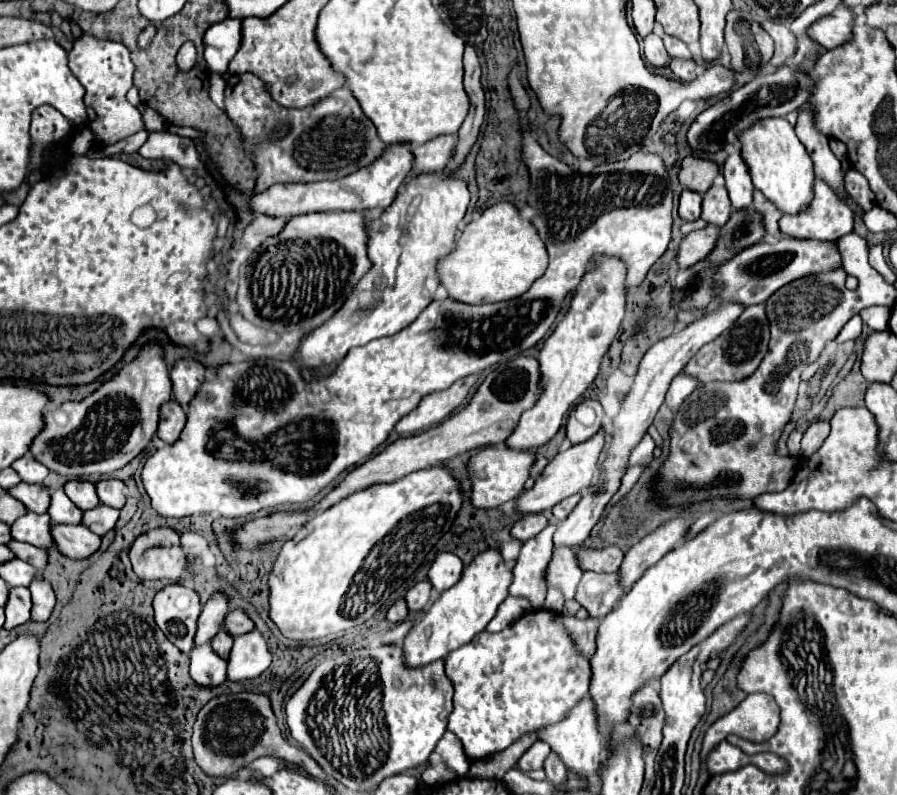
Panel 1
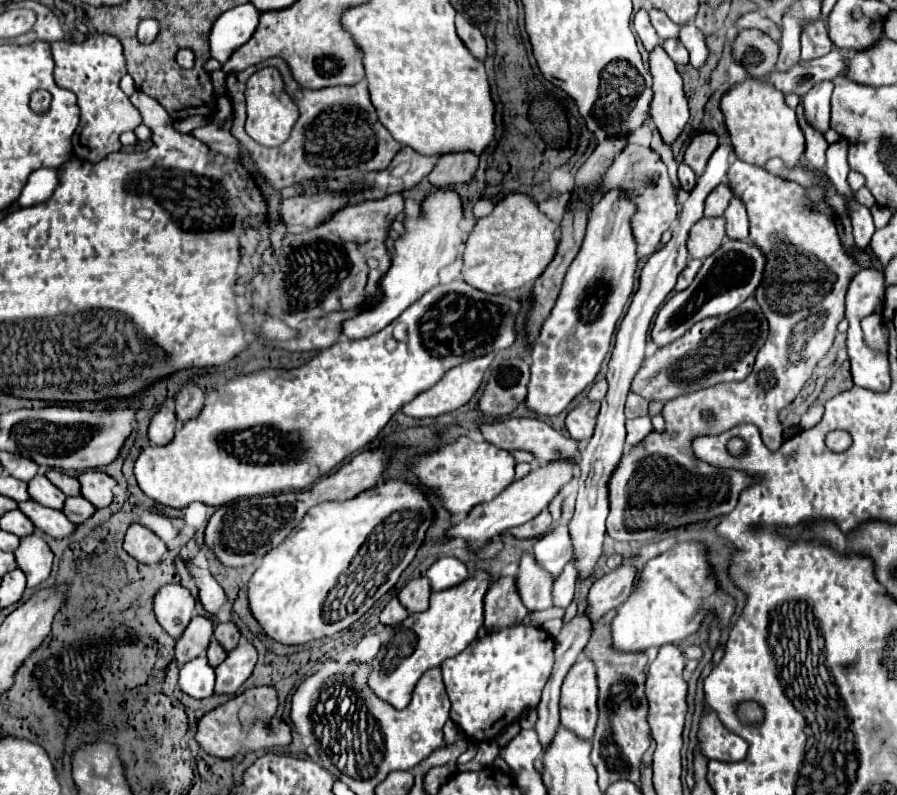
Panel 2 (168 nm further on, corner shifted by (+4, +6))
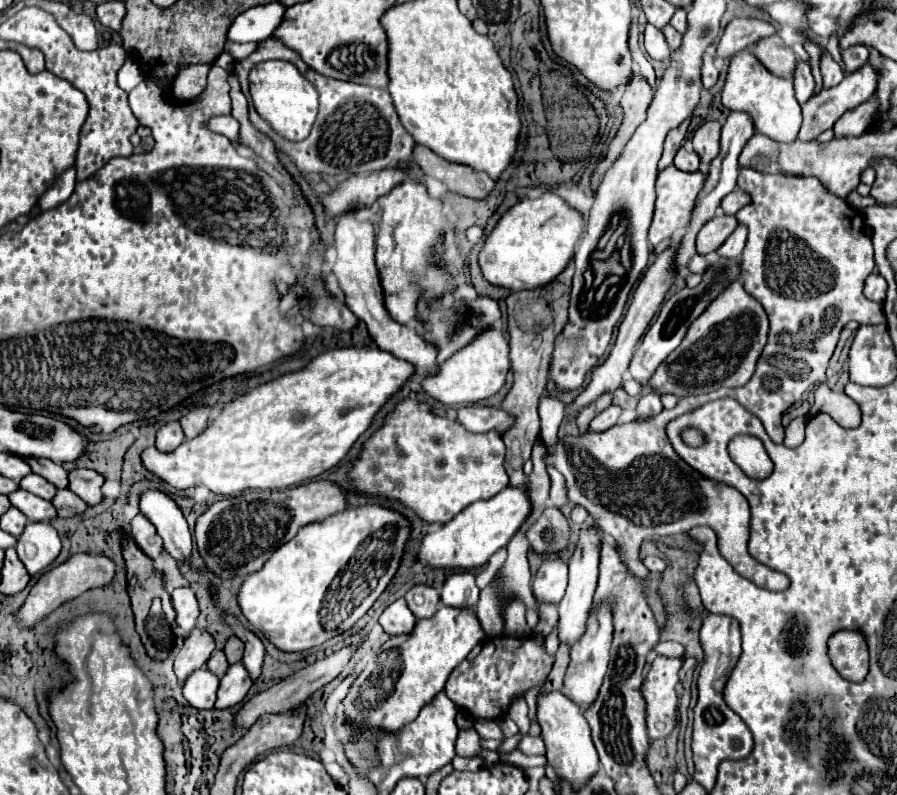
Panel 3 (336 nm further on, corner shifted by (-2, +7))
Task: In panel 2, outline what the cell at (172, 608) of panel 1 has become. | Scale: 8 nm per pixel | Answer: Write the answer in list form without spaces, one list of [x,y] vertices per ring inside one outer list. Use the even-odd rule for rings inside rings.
[[[166,585],[154,597],[154,613],[166,633],[178,639],[194,615],[194,597],[182,585]]]

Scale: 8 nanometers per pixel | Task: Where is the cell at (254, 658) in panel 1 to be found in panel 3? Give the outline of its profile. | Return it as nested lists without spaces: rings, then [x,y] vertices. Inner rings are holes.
[[[242,662],[230,664],[228,672],[220,680],[216,708],[230,708],[240,704],[252,686],[252,678],[248,678],[248,670],[244,670]]]

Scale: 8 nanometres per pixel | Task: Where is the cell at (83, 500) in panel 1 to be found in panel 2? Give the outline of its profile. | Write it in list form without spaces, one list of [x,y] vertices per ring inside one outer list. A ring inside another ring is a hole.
[[[48,469],[44,475],[64,495],[80,495],[80,487],[78,487],[78,479],[76,477],[68,475],[68,473],[62,473],[62,471],[54,471],[54,469]]]

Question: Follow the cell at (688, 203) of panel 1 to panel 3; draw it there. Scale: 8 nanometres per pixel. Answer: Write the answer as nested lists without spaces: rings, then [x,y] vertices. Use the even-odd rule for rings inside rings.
[[[680,148],[678,154],[676,154],[676,158],[674,158],[674,166],[680,168],[680,170],[684,170],[684,172],[696,172],[698,164],[700,164],[698,156],[694,152],[688,152],[686,148]]]

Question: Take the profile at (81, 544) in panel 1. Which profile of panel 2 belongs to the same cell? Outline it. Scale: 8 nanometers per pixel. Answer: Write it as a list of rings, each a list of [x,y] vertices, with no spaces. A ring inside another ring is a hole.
[[[32,499],[28,501],[22,501],[18,503],[18,509],[34,523],[34,527],[50,537],[68,537],[76,525],[70,523],[66,519],[66,515],[62,515],[62,511],[58,509],[50,509],[50,507],[44,507]]]

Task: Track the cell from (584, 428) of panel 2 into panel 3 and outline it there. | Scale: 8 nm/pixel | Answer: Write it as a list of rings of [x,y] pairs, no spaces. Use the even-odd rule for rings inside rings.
[[[610,406],[606,410],[602,410],[592,422],[590,422],[590,432],[604,432],[608,428],[612,428],[618,422],[618,416],[622,414],[622,408],[618,406]]]

